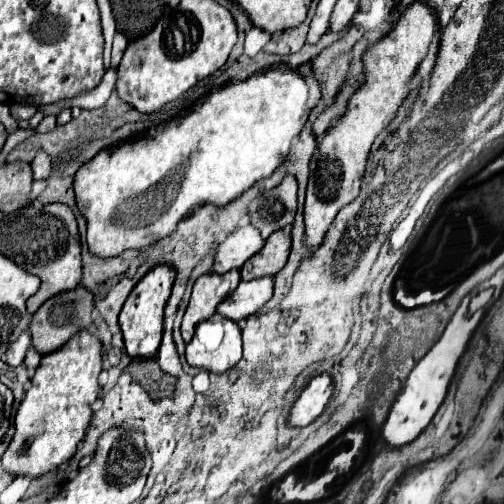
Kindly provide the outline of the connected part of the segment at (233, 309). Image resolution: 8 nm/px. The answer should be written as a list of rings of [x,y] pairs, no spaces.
[[[270,276],[240,282],[238,288],[218,304],[218,312],[240,322],[264,306],[274,292],[274,280]]]

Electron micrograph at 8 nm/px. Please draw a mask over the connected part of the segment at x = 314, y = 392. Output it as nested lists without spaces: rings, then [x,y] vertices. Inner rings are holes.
[[[328,374],[314,376],[308,386],[302,390],[298,400],[292,404],[286,424],[290,428],[302,428],[314,422],[332,398],[332,378]]]

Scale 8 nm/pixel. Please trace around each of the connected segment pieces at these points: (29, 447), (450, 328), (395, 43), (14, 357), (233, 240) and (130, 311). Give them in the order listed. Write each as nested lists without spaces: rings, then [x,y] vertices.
[[[80,330],[64,346],[42,356],[42,362],[30,380],[30,388],[16,412],[14,438],[2,456],[6,472],[36,478],[56,470],[66,458],[74,456],[92,418],[92,404],[100,392],[100,372],[102,340],[88,330]]]
[[[468,296],[462,300],[460,308],[456,310],[456,314],[452,316],[452,320],[448,322],[444,334],[440,336],[440,340],[430,348],[430,352],[412,368],[412,372],[408,374],[400,394],[396,396],[396,400],[392,402],[392,408],[386,416],[386,422],[382,424],[382,438],[386,442],[386,448],[394,450],[400,446],[410,444],[412,440],[416,440],[420,436],[420,432],[430,424],[430,420],[434,418],[436,410],[440,408],[446,392],[448,392],[448,384],[450,378],[454,376],[458,358],[464,354],[466,344],[474,332],[474,328],[478,326],[480,318],[484,316],[486,308],[474,312],[470,318],[466,318],[466,308],[468,308]]]
[[[414,2],[400,16],[396,26],[380,38],[376,44],[368,46],[362,56],[364,62],[364,84],[350,96],[344,116],[320,138],[316,152],[310,160],[310,178],[306,188],[304,222],[306,222],[306,246],[310,250],[318,248],[324,240],[332,218],[338,210],[350,204],[360,192],[360,178],[366,168],[368,152],[374,138],[392,122],[396,110],[408,96],[408,84],[418,68],[418,64],[428,54],[436,32],[436,16],[424,2]]]
[[[24,330],[18,340],[14,340],[8,350],[6,350],[6,362],[10,366],[20,366],[24,362],[24,356],[26,356],[26,350],[30,348],[30,332]]]
[[[242,226],[234,230],[224,242],[218,244],[216,256],[214,256],[214,272],[224,274],[232,268],[242,268],[242,264],[252,258],[260,248],[264,246],[264,240],[260,232],[254,226]]]
[[[158,264],[132,288],[130,296],[124,302],[120,312],[120,328],[124,332],[126,352],[132,358],[152,358],[158,352],[162,340],[162,324],[164,324],[164,306],[170,298],[170,290],[176,278],[176,270],[168,264]]]

